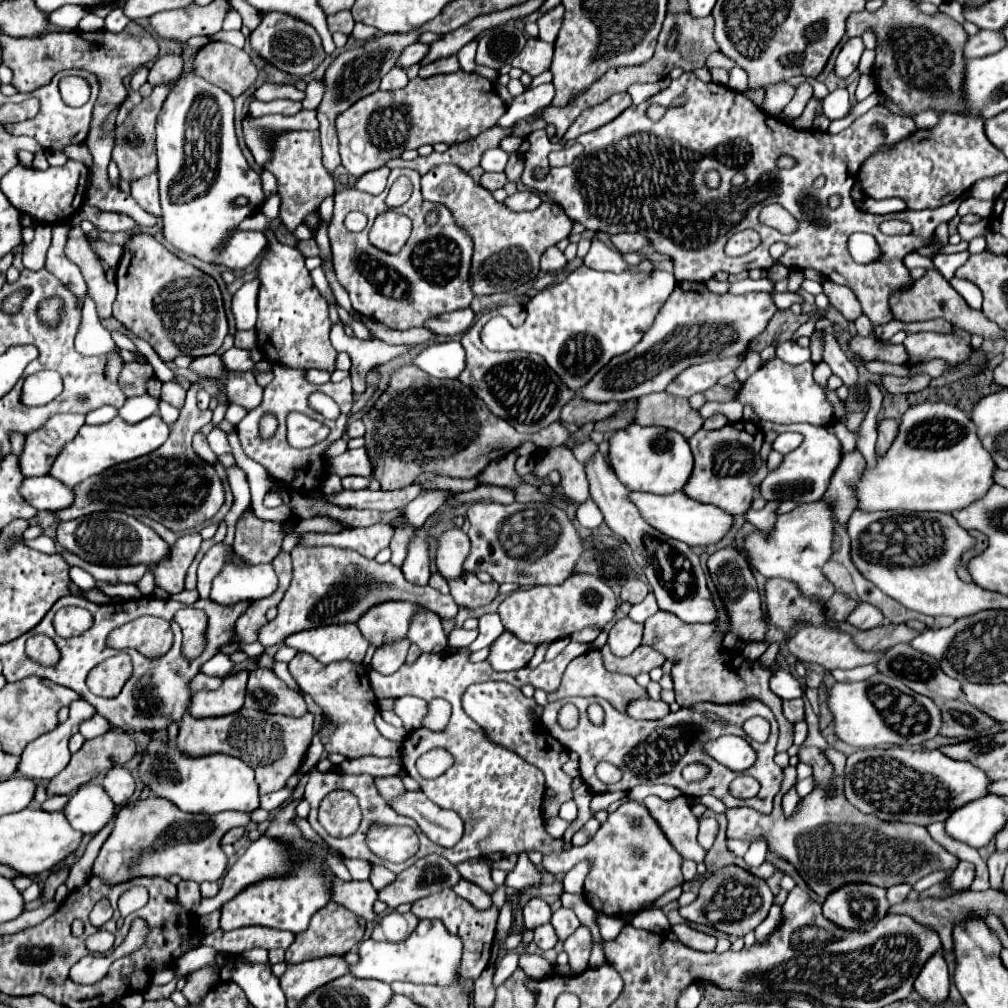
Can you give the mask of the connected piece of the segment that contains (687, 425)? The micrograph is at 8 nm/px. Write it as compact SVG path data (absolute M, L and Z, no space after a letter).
M653 393L635 401L633 423L641 427L657 425L673 429L689 439L703 427L703 421L705 419L689 405L687 399L671 397L667 393Z

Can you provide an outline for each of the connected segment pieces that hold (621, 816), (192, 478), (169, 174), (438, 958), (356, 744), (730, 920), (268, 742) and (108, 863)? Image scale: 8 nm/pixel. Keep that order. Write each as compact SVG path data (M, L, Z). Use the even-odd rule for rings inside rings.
M627 801L613 811L589 843L581 847L573 845L569 851L543 857L541 869L549 873L567 873L583 859L593 861L593 867L585 877L585 897L595 911L611 917L639 913L663 893L683 883L683 855L671 845L649 809L639 801ZM637 851L641 851L641 855L637 855Z
M189 389L181 415L173 425L169 439L155 453L129 461L127 465L115 465L99 473L99 477L83 481L83 485L77 485L73 489L75 505L71 505L71 509L61 509L55 513L61 519L77 519L95 511L123 511L127 515L143 515L155 519L175 533L187 533L197 525L209 521L223 505L223 485L215 469L199 461L199 457L195 457L191 449L191 437L199 431L199 427L207 425L213 419L213 411L201 411L195 397L197 391Z
M193 47L183 51L185 77L177 81L157 117L163 235L173 247L187 255L237 271L249 267L263 253L267 247L265 233L235 231L221 253L217 253L215 247L225 237L225 231L235 229L243 219L257 213L267 199L261 187L261 175L249 167L237 143L233 125L233 99L223 89L191 73L191 61L195 53L197 49ZM237 197L247 197L249 203L235 207L233 201Z
M423 919L405 941L399 941L399 943L381 943L375 939L363 941L359 947L361 961L359 965L353 965L349 971L355 977L379 979L385 983L409 981L415 985L451 987L459 979L461 955L463 955L461 937L449 933L439 919Z
M297 653L289 661L289 673L297 681L303 693L313 695L317 705L331 719L331 727L321 731L321 741L327 753L341 753L347 759L361 755L379 755L379 757L401 757L403 745L397 741L385 739L375 727L375 715L379 711L377 697L369 687L367 669L351 661L339 661L323 665L307 653Z
M727 865L703 881L697 899L685 907L679 907L679 915L687 921L711 925L729 935L747 935L767 917L771 903L773 893L765 879L755 877L739 865Z
M241 709L237 713L213 719L197 719L186 712L179 722L177 749L185 757L205 757L215 753L227 753L241 757L257 773L259 793L267 795L277 789L283 789L287 779L301 769L301 761L307 757L311 737L313 737L313 715L305 713L303 717L283 717L267 715L251 709Z
M147 797L145 801L131 801L119 809L115 831L103 843L95 863L93 875L107 885L119 885L137 877L171 877L179 875L191 881L219 881L227 869L227 857L220 846L221 837L231 827L251 823L251 813L224 811L215 817L185 813L177 805L161 797Z

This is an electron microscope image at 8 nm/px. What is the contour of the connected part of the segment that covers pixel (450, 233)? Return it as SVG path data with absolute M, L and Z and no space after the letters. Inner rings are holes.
M393 169L385 191L379 195L369 195L357 189L345 189L335 195L335 213L329 225L333 265L337 281L347 289L351 305L357 313L371 317L391 329L407 331L411 327L423 327L429 319L439 317L443 313L471 307L471 301L475 297L469 277L473 239L463 227L455 223L453 213L445 205L437 205L439 209L437 225L425 227L425 213L431 209L435 209L435 203L423 199L419 189L419 173L415 173L413 169ZM401 175L407 175L413 181L413 195L405 205L397 207L397 211L413 221L413 233L407 245L401 249L401 253L387 255L371 247L367 233L371 229L373 219L389 209L385 205L387 191L391 183ZM349 211L361 211L367 215L369 223L361 233L351 233L345 229L343 219Z

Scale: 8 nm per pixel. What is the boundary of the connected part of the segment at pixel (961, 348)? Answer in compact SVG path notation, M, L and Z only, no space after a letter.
M915 333L915 335L907 335L903 345L909 351L913 363L923 363L927 359L939 357L949 361L949 369L955 367L959 361L971 359L971 353L973 353L973 349L953 333L951 335Z

